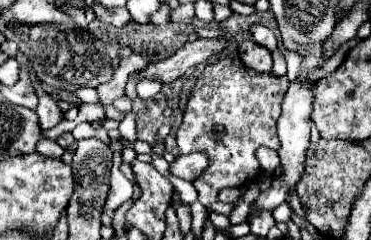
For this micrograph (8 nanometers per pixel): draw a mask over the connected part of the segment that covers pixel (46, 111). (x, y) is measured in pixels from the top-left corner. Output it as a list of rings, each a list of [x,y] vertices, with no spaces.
[[[31,74],[31,80],[33,80],[33,86],[35,86],[35,90],[37,90],[39,102],[35,112],[39,114],[41,128],[43,128],[43,130],[49,130],[49,128],[53,128],[55,124],[61,122],[61,118],[63,118],[63,116],[61,116],[61,108],[57,106],[56,101],[53,101],[50,96],[45,94],[45,90],[39,86],[39,80],[35,78],[35,74]]]

